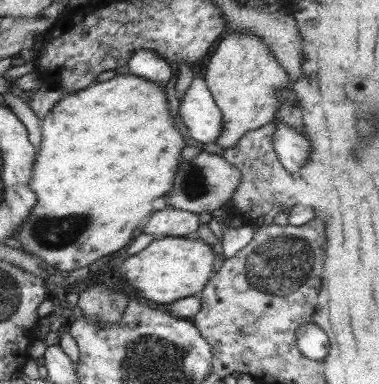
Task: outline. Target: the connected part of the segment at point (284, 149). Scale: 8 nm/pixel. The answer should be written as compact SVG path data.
M272 121L272 124L276 126L272 135L273 153L288 173L296 174L308 162L310 142L286 123Z

